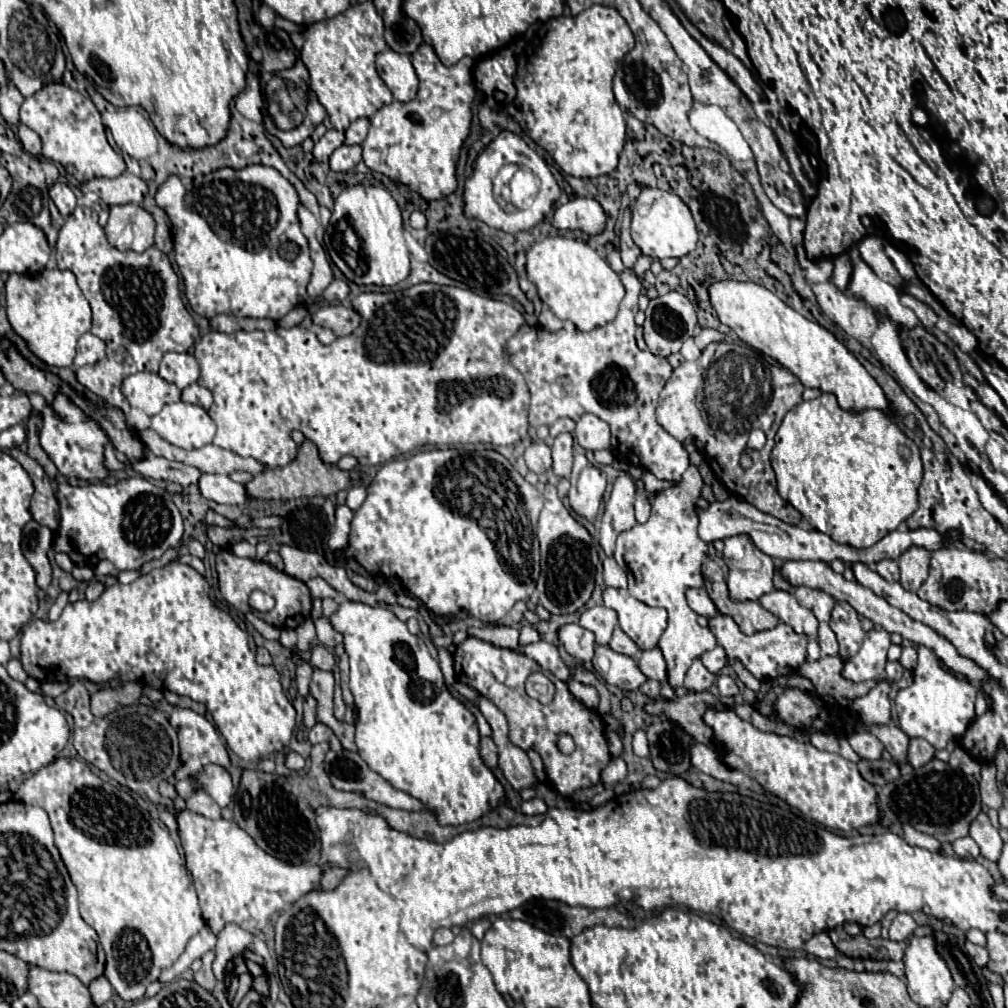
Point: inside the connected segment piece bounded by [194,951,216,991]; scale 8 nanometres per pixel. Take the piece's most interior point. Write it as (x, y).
(204, 978)

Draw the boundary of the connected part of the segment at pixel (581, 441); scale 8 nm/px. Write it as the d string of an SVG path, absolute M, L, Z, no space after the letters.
M594 415L580 417L580 421L576 423L574 437L576 437L578 445L586 451L610 449L610 427Z

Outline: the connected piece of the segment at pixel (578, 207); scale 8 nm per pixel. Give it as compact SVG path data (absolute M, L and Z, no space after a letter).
M574 197L556 209L552 225L556 229L580 229L588 235L598 235L606 225L606 215L596 199Z

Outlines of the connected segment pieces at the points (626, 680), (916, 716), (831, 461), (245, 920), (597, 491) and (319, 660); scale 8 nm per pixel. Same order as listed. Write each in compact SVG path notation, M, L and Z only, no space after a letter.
M608 645L596 649L592 665L594 665L594 671L606 683L616 685L622 691L634 691L646 681L644 673L638 669L634 657L620 655L620 653L612 651Z
M918 647L918 665L914 669L914 681L910 687L900 689L896 695L896 711L900 729L908 737L926 739L936 749L946 749L948 741L960 739L962 733L974 721L974 699L978 695L978 687L972 681L960 679L950 671L944 671L940 659L934 651L926 647Z
M822 393L812 401L802 401L784 415L770 463L776 473L780 497L798 509L814 529L850 547L864 549L876 545L918 509L922 461L914 441L910 441L886 413L874 409L866 413L844 411L830 393Z
M184 809L178 813L176 821L186 855L186 867L194 877L200 897L202 917L214 933L220 933L226 923L236 923L242 929L258 935L268 925L270 915L298 901L312 889L334 889L346 875L344 869L322 869L308 863L290 865L268 855L244 829L240 829L234 821L222 818L221 811L220 819L212 821Z
M578 451L574 455L574 467L568 491L570 507L586 521L594 523L602 503L604 489L606 489L606 475L598 467L590 467L586 455Z
M318 645L318 647L312 649L312 659L310 659L310 663L316 665L316 667L320 667L320 669L324 669L324 671L332 671L332 669L336 667L334 655L332 655L326 647L322 647L322 645Z

